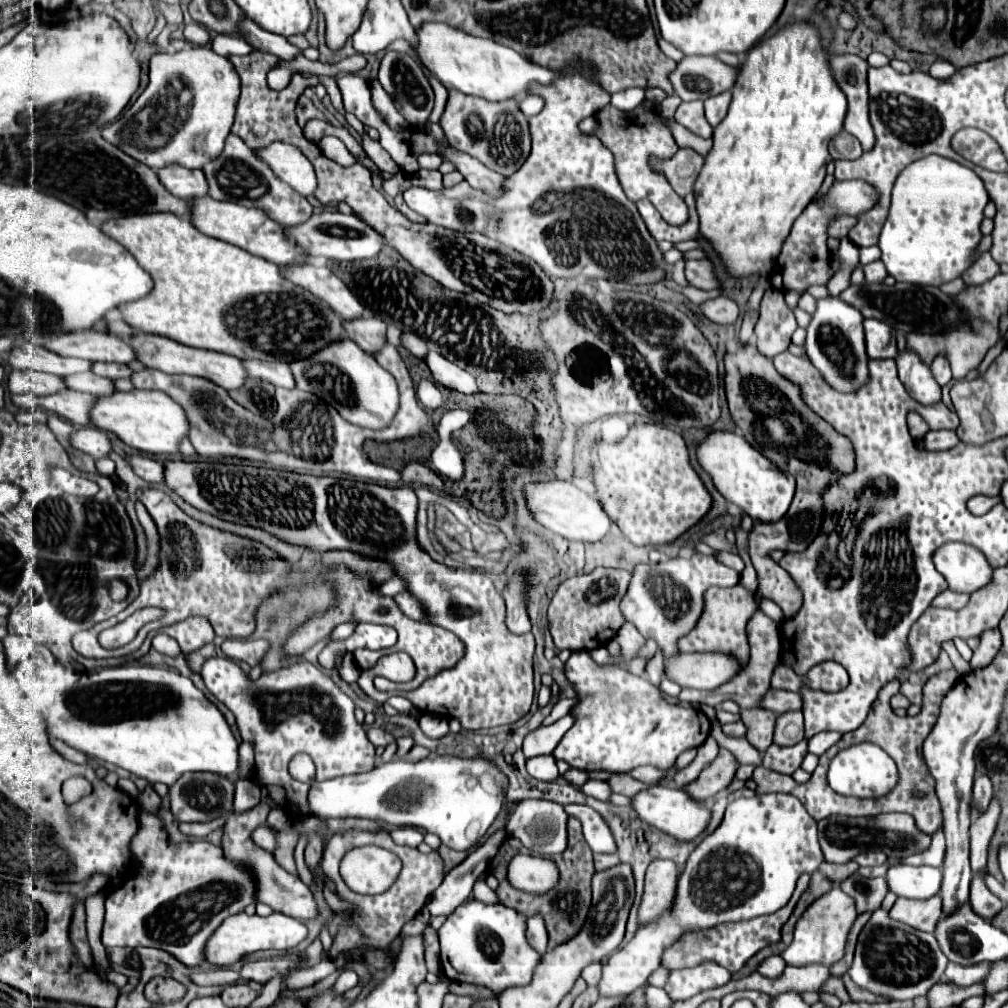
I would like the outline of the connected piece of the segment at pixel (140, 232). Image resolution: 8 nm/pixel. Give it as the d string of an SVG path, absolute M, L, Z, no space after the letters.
M141 214L109 220L101 228L107 236L123 244L155 280L155 288L147 298L119 308L125 322L141 332L165 336L193 348L267 362L305 360L329 344L343 340L345 328L341 316L321 304L309 290L301 290L301 286L281 278L281 268L277 264L253 256L229 242L201 234L187 218L177 218L177 214Z

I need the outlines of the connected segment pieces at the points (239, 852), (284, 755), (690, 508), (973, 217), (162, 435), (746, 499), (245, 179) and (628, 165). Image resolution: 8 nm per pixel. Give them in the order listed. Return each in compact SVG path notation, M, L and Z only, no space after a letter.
M257 804L255 808L247 810L243 814L231 814L223 826L223 844L221 846L225 850L225 856L235 862L243 862L253 870L253 874L257 878L257 902L263 902L263 904L271 906L275 912L287 914L297 920L313 920L317 916L317 904L315 904L315 896L309 890L309 886L305 886L297 876L285 872L275 862L271 852L257 848L251 840L251 832L265 822L267 814L269 814L267 804Z
M209 658L201 668L201 676L207 690L235 714L241 738L255 746L255 768L261 782L285 788L289 814L309 814L309 784L293 780L287 772L293 754L305 752L313 758L317 780L373 768L375 746L367 740L363 726L355 720L353 700L343 694L319 666L301 660L275 672L263 672L257 680L249 680L241 666L229 658Z
M635 424L625 440L619 444L599 444L599 472L595 482L601 486L599 498L611 516L611 520L623 530L623 534L637 546L663 546L675 542L681 534L701 522L713 506L713 498L705 488L699 474L689 462L689 450L683 438L657 424Z
M925 156L909 164L895 180L889 216L881 228L881 262L897 282L941 286L959 278L975 262L983 238L979 226L989 202L981 178L955 160Z
M131 390L115 392L97 400L93 408L93 422L105 432L117 434L127 446L147 454L179 454L179 444L189 438L189 418L185 410L173 402L165 392L157 390Z
M711 432L699 446L697 458L703 470L713 478L717 490L733 504L745 510L755 520L777 522L791 506L795 494L795 482L791 474L785 474L773 462L769 462L759 450L753 450L743 436L735 432Z
M235 134L227 136L225 150L221 152L221 156L217 156L209 164L205 164L203 172L209 182L211 198L237 202L247 208L253 208L253 206L261 208L271 216L271 220L275 220L283 226L297 226L313 214L313 206L307 202L307 198L299 196L285 182L275 178L275 174L269 170L269 166L265 166L261 160L257 160L253 150Z
M605 106L601 112L595 114L595 118L599 122L595 136L613 152L617 178L619 178L627 198L631 198L633 202L637 202L641 198L651 200L665 222L669 222L673 226L681 226L689 214L685 200L681 196L677 196L675 190L669 186L669 182L665 182L665 176L657 174L649 164L649 156L655 156L659 160L669 160L679 150L669 128L659 122L659 116L653 110L645 110L643 106L635 108L635 114L631 112L631 116L625 112L619 112L613 106Z

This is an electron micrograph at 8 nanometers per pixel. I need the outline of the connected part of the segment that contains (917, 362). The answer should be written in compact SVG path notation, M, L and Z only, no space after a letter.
M905 348L897 354L895 362L903 386L915 400L923 404L933 404L941 400L941 386L933 382L933 372L929 370L929 364L921 360L919 354Z

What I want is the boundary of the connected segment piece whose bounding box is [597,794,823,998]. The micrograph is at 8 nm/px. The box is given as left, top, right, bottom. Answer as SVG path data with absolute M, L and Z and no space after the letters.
M761 794L733 800L721 826L691 852L677 882L673 910L657 922L639 928L633 940L603 964L603 978L597 986L599 996L627 996L645 986L649 974L659 968L663 950L687 930L777 912L789 902L797 878L803 872L815 872L821 862L817 822L797 798L789 794Z

